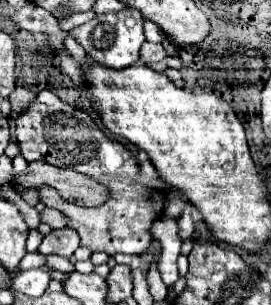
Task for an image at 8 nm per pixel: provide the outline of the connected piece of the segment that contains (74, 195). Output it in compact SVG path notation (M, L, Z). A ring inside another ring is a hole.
M30 162L24 186L38 188L42 184L56 188L68 202L80 206L102 206L108 200L108 188L90 176L84 176L72 168L62 170L46 162Z

